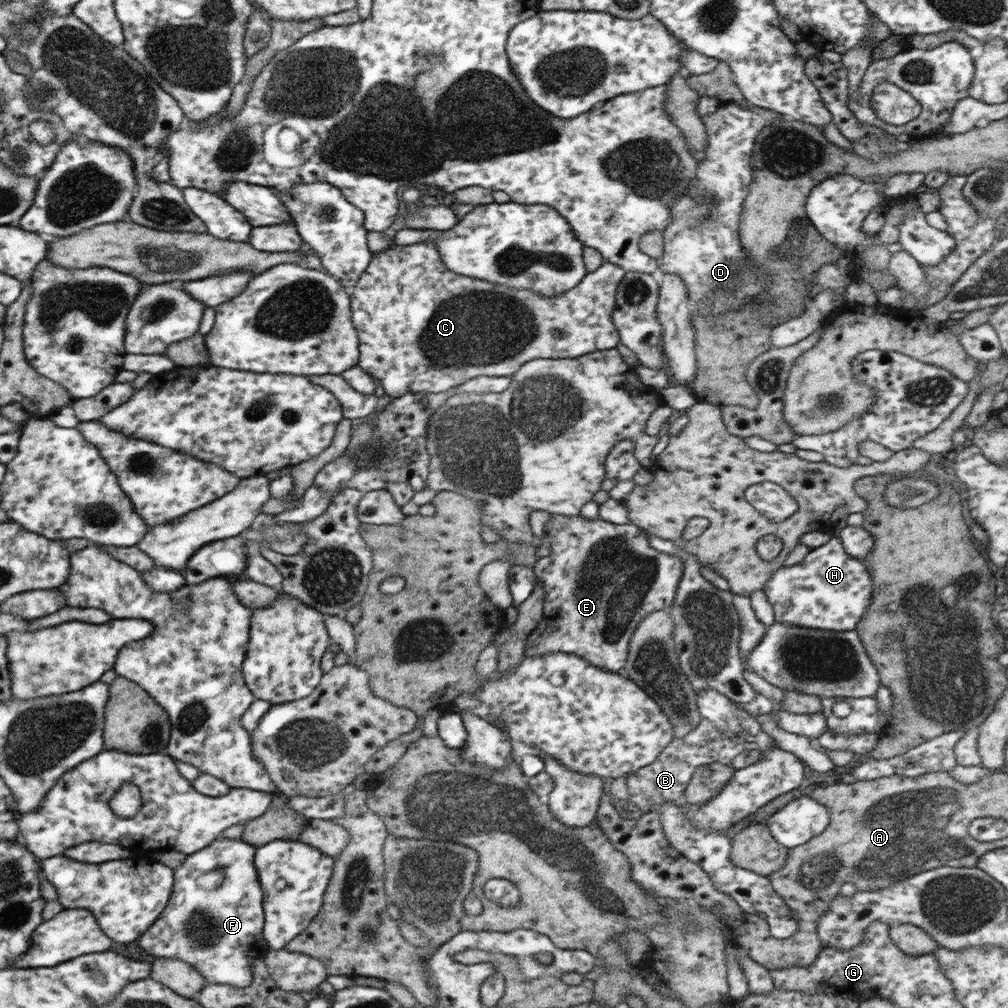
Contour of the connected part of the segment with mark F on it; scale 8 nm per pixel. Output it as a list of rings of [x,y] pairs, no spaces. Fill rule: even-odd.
[[[220,838],[206,848],[190,854],[180,866],[173,869],[174,886],[168,906],[162,910],[159,920],[143,934],[138,945],[156,957],[176,958],[188,963],[206,977],[207,984],[220,983],[246,987],[254,980],[256,957],[265,958],[270,950],[263,936],[266,924],[263,901],[264,890],[260,886],[259,871],[256,870],[256,846],[242,839]],[[211,870],[223,870],[226,880],[220,888],[202,889],[196,879]]]

